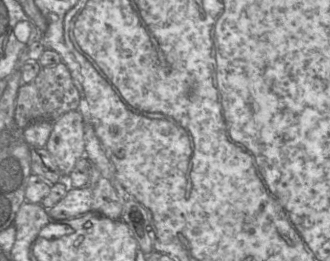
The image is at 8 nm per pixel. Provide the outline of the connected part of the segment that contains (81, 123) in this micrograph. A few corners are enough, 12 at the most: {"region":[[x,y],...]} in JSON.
{"region":[[69,111],[45,145],[64,178],[85,155],[85,119]]}

